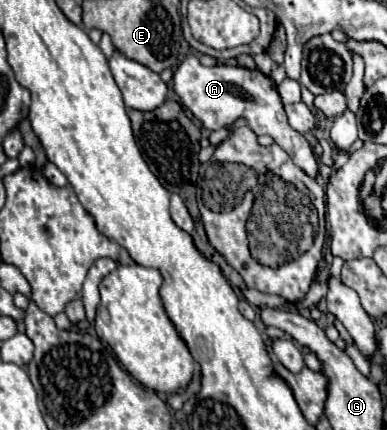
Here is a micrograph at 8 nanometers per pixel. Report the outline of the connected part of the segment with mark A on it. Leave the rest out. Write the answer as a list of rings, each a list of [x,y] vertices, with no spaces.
[[[188,55],[174,73],[174,91],[182,99],[182,105],[188,107],[206,129],[222,129],[238,117],[244,117],[256,135],[270,135],[306,175],[318,175],[318,161],[310,143],[288,125],[276,85],[262,71],[230,65],[204,67],[196,55]]]

